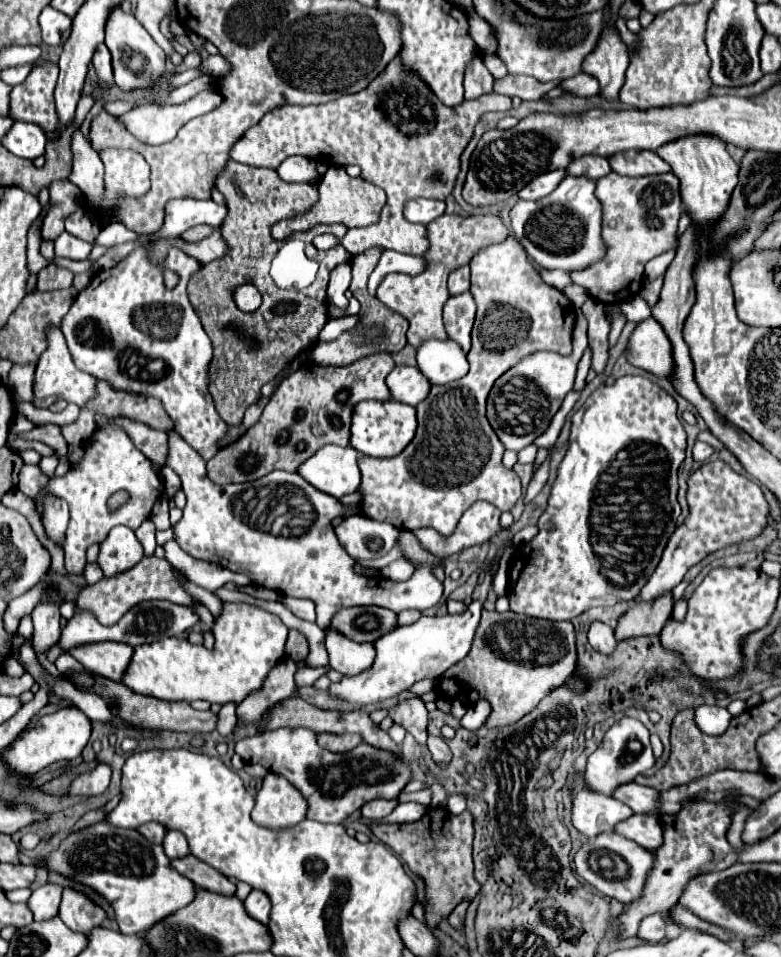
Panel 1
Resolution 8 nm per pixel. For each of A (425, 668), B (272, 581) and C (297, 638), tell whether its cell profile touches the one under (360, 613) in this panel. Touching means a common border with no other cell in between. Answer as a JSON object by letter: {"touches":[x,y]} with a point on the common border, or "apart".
{"A":{"touches":[384,634]},"B":{"touches":[363,605]},"C":"apart"}

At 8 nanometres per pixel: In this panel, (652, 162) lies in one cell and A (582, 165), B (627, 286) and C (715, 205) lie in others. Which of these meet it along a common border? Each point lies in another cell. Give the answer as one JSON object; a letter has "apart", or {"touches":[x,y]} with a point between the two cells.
{"A":{"touches":[609,163]},"B":{"touches":[639,175]},"C":{"touches":[664,160]}}

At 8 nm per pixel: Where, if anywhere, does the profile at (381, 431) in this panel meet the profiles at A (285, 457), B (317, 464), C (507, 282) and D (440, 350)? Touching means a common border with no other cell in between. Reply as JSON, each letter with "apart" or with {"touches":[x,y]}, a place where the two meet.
{"A":{"touches":[354,409]},"B":{"touches":[355,449]},"C":{"touches":[405,446]},"D":"apart"}

